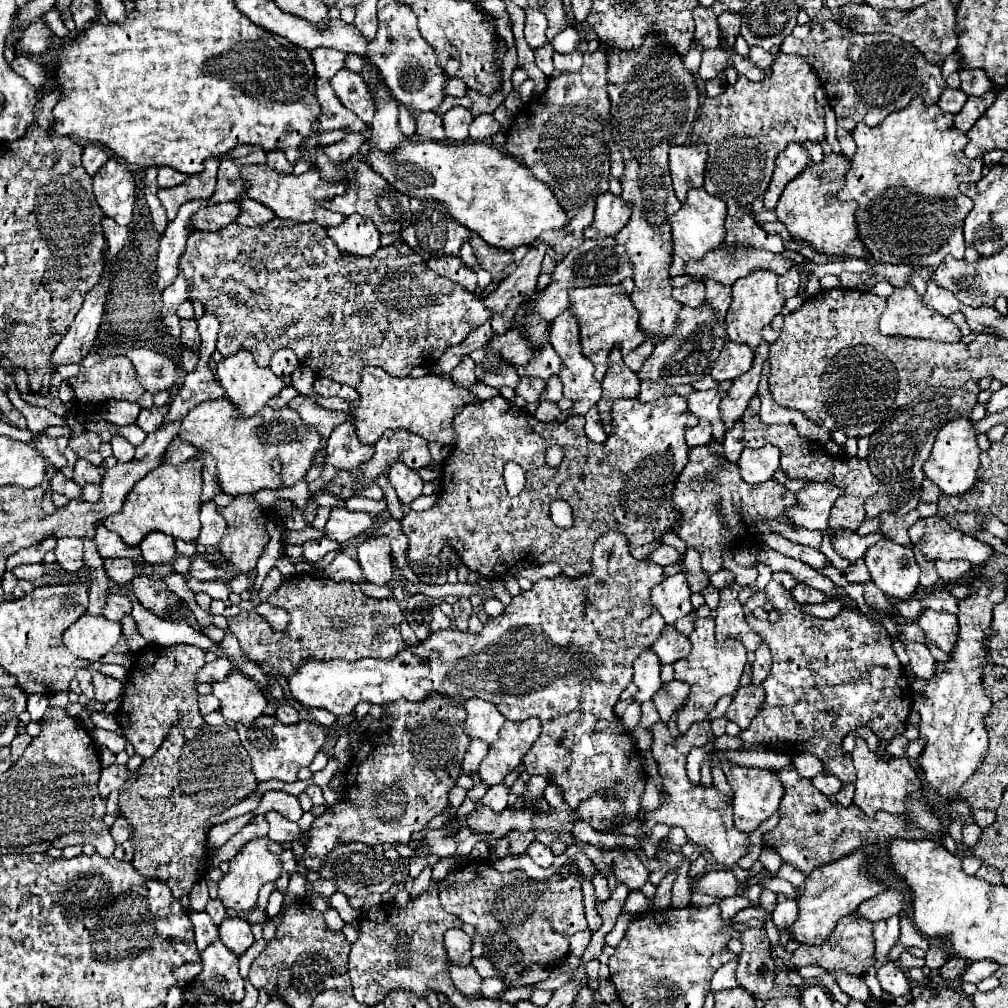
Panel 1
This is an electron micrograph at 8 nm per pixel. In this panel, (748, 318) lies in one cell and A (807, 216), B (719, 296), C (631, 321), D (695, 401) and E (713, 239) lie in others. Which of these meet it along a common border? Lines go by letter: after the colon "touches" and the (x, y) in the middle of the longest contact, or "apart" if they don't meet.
A: apart
B: touches (730, 303)
C: apart
D: apart
E: apart

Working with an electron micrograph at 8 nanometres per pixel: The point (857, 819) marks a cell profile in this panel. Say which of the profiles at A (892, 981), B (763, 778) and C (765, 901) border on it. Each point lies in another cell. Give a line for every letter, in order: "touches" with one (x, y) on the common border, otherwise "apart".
A: apart
B: touches (783, 787)
C: apart

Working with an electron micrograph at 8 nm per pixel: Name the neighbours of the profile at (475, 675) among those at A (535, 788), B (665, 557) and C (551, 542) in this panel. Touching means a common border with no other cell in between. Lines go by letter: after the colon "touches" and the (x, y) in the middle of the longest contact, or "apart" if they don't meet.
A: touches (542, 776)
B: touches (655, 562)
C: touches (592, 553)

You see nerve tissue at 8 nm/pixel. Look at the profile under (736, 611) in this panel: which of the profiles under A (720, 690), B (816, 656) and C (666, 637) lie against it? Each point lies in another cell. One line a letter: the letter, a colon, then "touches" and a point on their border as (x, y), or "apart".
A: touches (727, 639)
B: touches (752, 629)
C: apart

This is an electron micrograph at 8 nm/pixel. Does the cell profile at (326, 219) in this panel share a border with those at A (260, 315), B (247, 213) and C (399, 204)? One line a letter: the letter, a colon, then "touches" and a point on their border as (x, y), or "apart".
A: touches (302, 222)
B: touches (261, 203)
C: touches (331, 199)

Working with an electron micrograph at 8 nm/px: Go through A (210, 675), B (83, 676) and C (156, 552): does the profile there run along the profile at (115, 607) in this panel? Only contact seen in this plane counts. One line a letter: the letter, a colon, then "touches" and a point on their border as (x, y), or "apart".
A: apart
B: apart
C: apart

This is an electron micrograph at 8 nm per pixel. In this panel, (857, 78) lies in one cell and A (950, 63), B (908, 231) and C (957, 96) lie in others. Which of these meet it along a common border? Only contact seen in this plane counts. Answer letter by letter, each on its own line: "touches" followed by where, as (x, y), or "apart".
A: touches (942, 73)
B: touches (883, 120)
C: touches (940, 95)

